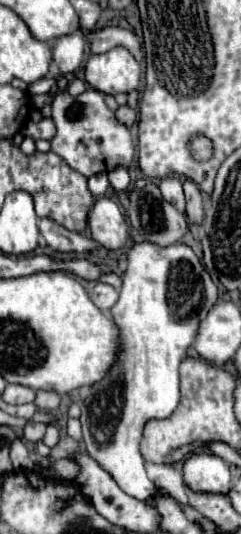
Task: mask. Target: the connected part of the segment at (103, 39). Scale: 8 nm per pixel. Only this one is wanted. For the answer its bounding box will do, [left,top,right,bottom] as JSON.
[86,26,142,60]

